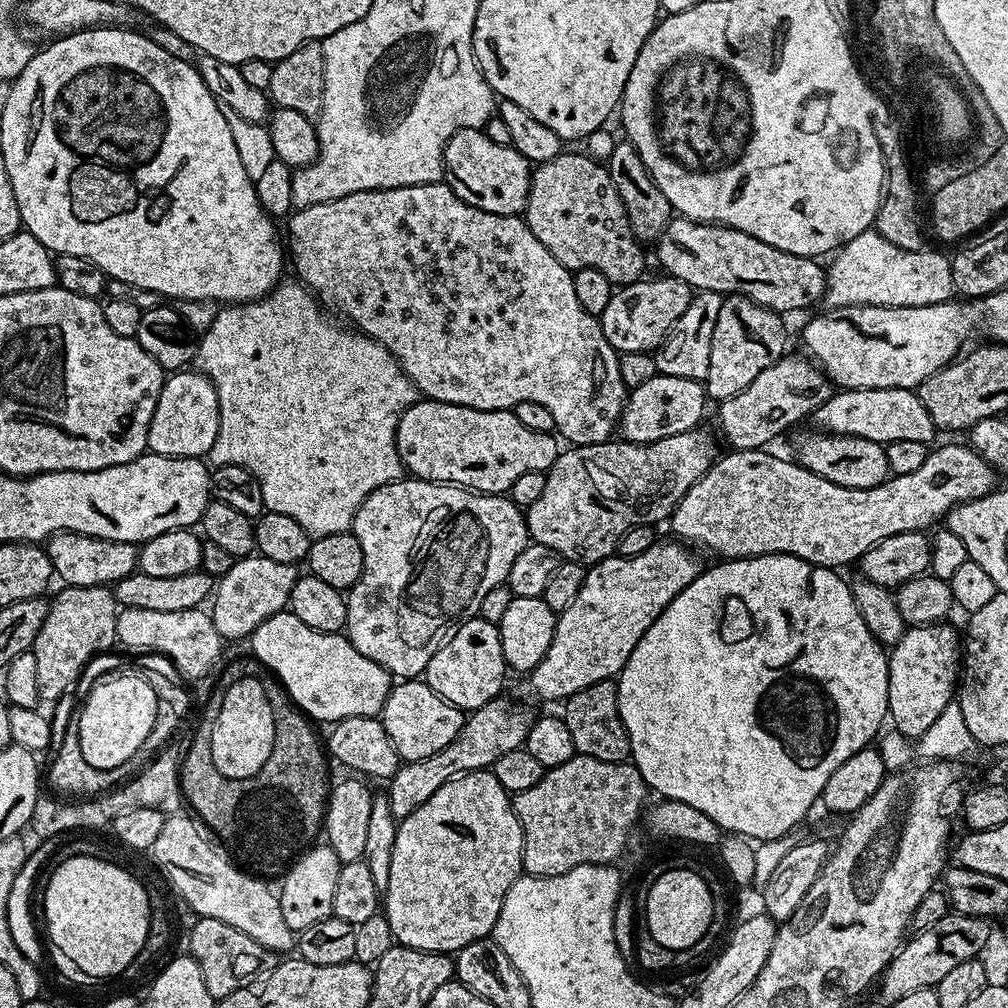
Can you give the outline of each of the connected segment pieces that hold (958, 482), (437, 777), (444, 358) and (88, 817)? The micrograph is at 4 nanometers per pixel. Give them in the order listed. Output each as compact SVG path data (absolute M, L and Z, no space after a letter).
M964 442L933 447L918 470L901 476L889 475L884 483L873 488L838 486L806 470L795 459L783 460L780 456L771 456L768 450L745 448L727 454L729 456L721 455L694 486L686 490L672 512L670 525L677 541L693 549L705 548L716 558L728 562L744 560L747 556L796 556L806 564L840 570L843 564L855 565L860 556L880 544L882 538L931 529L931 524L935 520L943 521L954 505L982 498L994 488L992 465Z
M497 698L486 702L486 706L473 708L467 713L462 730L438 754L430 754L430 758L421 760L410 760L401 763L400 768L386 784L386 795L388 805L394 814L396 821L404 820L438 786L442 786L448 780L453 780L455 776L462 776L465 772L482 772L491 769L502 754L510 754L510 750L518 750L524 747L526 738L530 734L530 726L534 719L534 712L528 708L523 708L520 704L515 704L512 700Z
M437 182L434 184L415 184L414 186L402 186L401 188L383 188L382 190L366 190L365 192L346 194L342 198L334 198L330 202L318 202L314 206L306 206L293 211L292 215L287 217L286 224L288 224L288 244L286 240L286 248L287 251L288 248L292 251L292 260L296 263L296 272L301 276L297 277L302 281L304 287L309 289L317 300L327 305L333 313L336 311L341 312L344 316L349 316L353 320L351 323L354 325L355 331L363 332L365 336L369 336L372 340L377 340L382 346L386 346L386 350L390 350L390 354L394 354L394 358L400 363L401 370L410 378L410 382L416 387L416 391L421 397L437 400L438 402L446 402L447 404L470 406L474 410L486 410L487 412L514 410L518 406L518 402L542 402L542 406L546 406L546 410L550 410L550 414L554 414L556 432L561 437L564 435L568 439L567 443L569 445L604 444L608 440L613 439L620 422L620 416L624 412L624 401L626 399L626 389L622 382L622 370L620 369L620 356L612 349L610 342L606 342L606 334L602 334L602 326L599 319L591 316L586 310L582 310L582 305L580 305L577 296L574 294L572 272L564 268L562 262L558 262L558 258L554 258L554 254L550 254L550 250L546 250L546 246L542 246L542 242L538 242L538 238L534 238L530 226L520 216L503 216L502 214L490 214L486 210L478 210L478 206L470 206L466 202L462 202L462 198L458 198L458 194L454 194L454 190L450 190L447 184Z
M172 744L150 760L147 767L131 777L130 782L110 794L106 792L98 797L66 801L56 796L50 798L47 794L41 794L36 797L34 814L29 820L30 830L37 835L37 839L55 839L64 830L102 827L105 829L118 814L129 812L130 809L152 808L165 814L177 813L181 809L180 804L182 806L184 802L180 788L181 759L179 747L176 748Z

